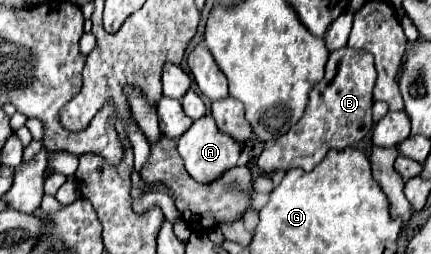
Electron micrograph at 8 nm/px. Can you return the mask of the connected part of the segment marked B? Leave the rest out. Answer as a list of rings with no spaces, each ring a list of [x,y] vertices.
[[[349,46],[331,52],[325,66],[325,78],[309,92],[309,106],[305,110],[305,116],[297,122],[295,128],[291,128],[285,136],[277,138],[275,144],[263,150],[259,156],[259,168],[267,174],[275,170],[291,170],[293,166],[311,172],[313,166],[319,164],[331,148],[343,150],[361,142],[373,126],[371,92],[375,78],[377,72],[369,52]]]

